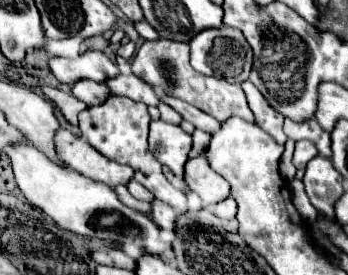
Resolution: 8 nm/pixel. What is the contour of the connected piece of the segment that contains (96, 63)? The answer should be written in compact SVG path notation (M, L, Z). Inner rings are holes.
M86 51L76 59L54 57L50 61L50 69L56 75L56 79L60 79L60 83L68 83L68 85L80 79L92 79L102 83L120 75L120 69L116 67L116 63L112 63L100 51Z

